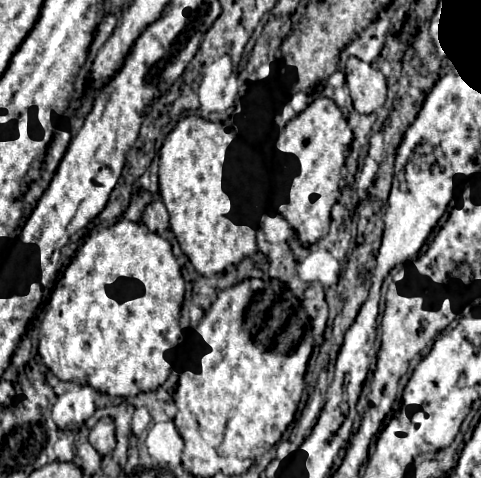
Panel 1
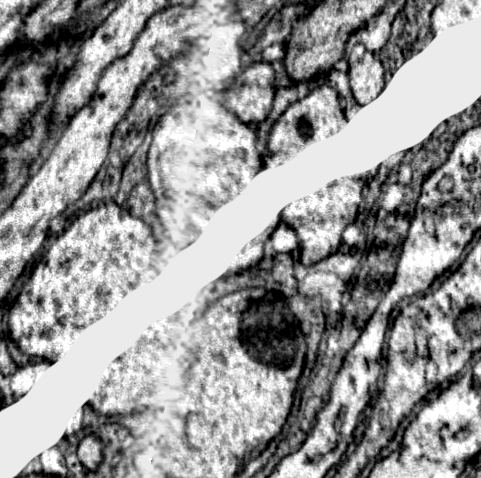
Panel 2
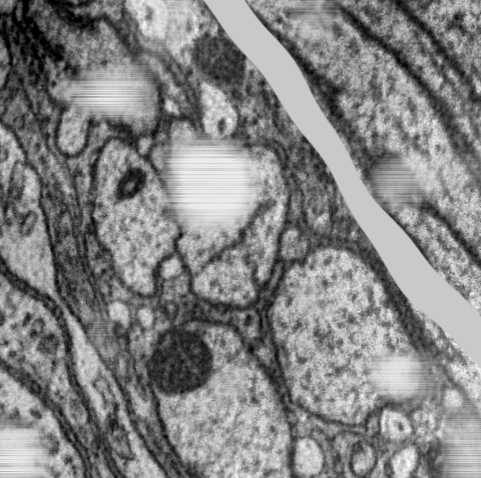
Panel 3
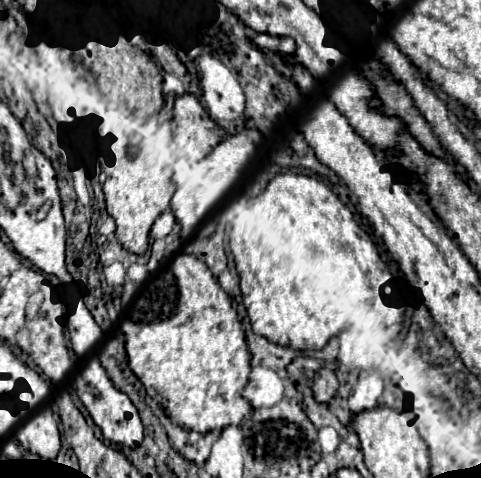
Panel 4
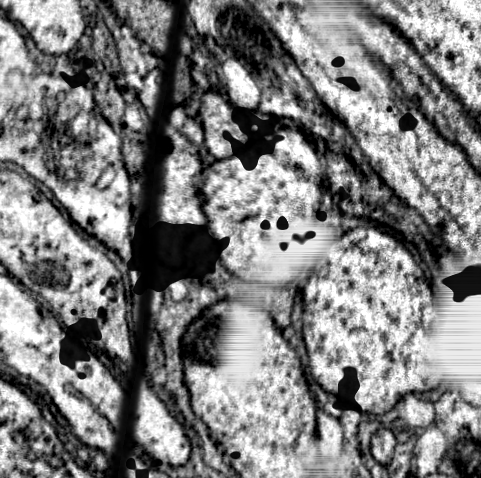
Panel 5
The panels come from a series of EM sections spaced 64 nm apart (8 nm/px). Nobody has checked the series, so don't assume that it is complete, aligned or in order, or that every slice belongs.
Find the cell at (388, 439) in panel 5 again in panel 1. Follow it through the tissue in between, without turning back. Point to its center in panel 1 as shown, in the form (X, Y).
(102, 437)

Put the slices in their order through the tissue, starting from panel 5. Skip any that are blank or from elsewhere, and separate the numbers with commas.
5, 3, 4, 2, 1

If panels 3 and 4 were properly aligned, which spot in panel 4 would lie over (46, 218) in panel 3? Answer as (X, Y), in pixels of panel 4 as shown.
(64, 202)

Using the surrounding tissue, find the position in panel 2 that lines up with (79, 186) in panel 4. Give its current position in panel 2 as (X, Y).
(391, 195)

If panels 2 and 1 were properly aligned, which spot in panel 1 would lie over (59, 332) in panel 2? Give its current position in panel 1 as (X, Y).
(87, 356)

